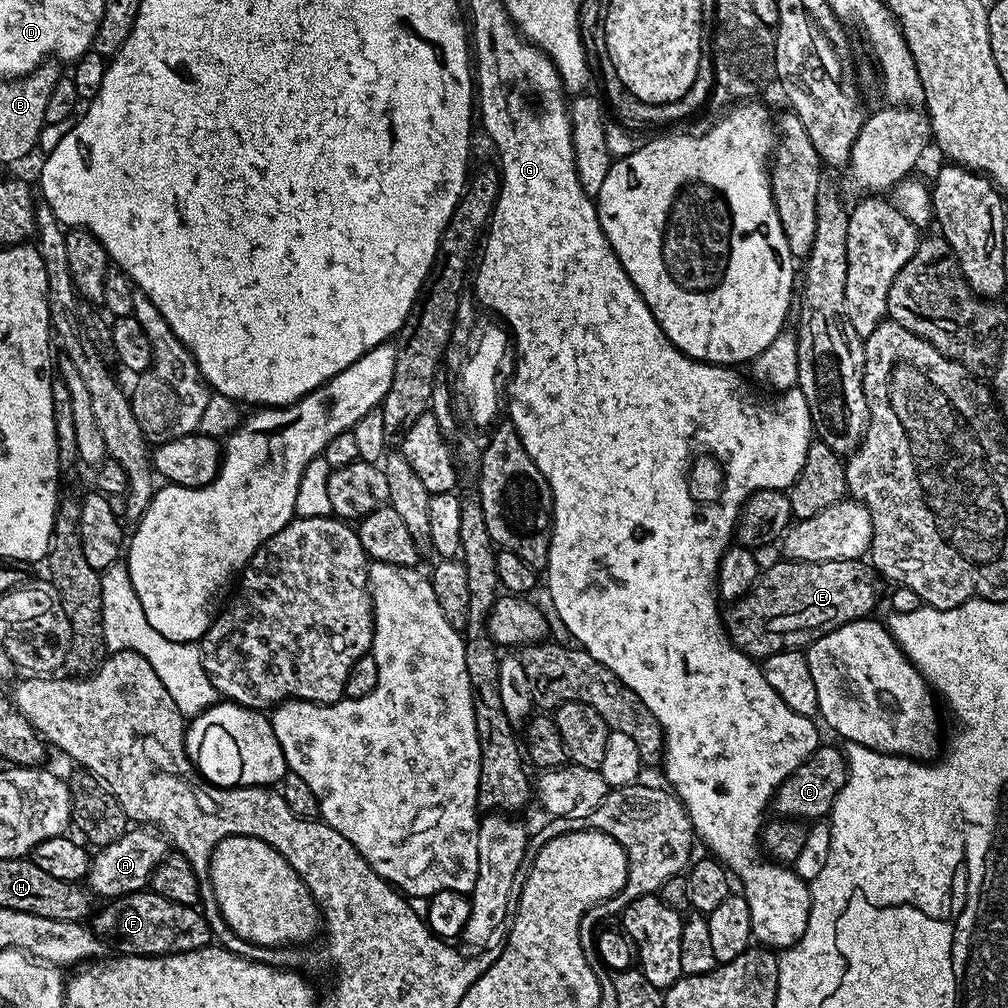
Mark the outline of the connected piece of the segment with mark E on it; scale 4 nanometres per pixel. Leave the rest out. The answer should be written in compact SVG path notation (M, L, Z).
M780 558L777 564L772 564L761 571L760 577L757 578L756 584L752 587L742 599L735 601L731 605L732 608L726 612L726 631L732 642L741 648L748 656L753 658L763 658L770 654L778 654L779 652L787 652L789 650L804 650L809 644L814 643L818 638L822 638L826 634L830 634L834 630L838 630L842 626L846 626L855 620L862 620L873 615L872 607L876 604L876 584L872 581L873 573L858 560L831 560L830 562L806 562L805 560L790 560Z

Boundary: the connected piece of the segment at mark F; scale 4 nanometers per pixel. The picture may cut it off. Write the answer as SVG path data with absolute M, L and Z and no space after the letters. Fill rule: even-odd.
M151 890L119 896L103 906L100 913L91 917L92 933L121 956L169 956L207 948L213 943L212 931L199 907L170 902L170 898L162 898Z

